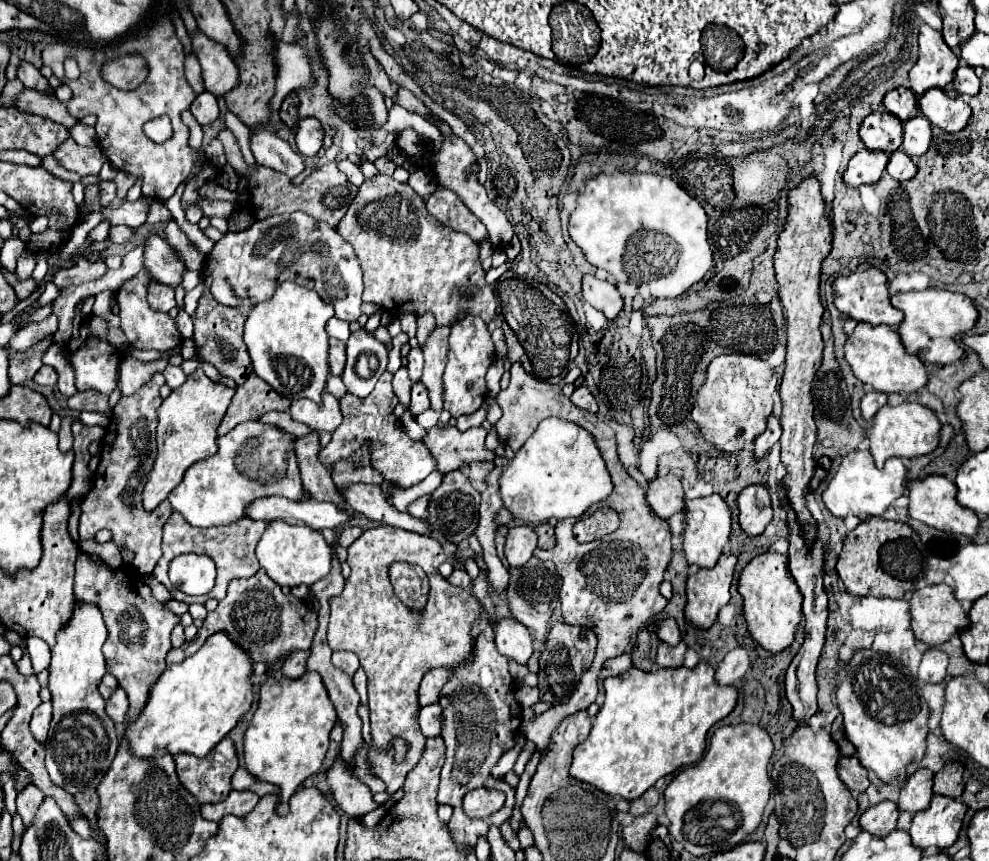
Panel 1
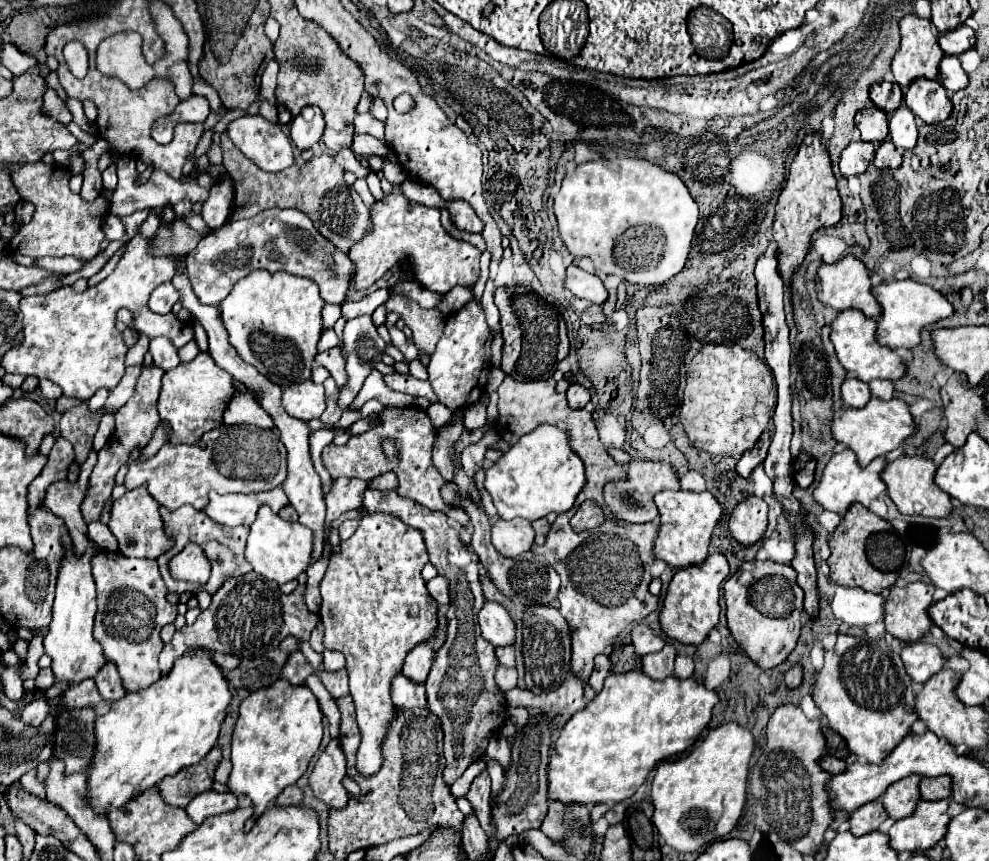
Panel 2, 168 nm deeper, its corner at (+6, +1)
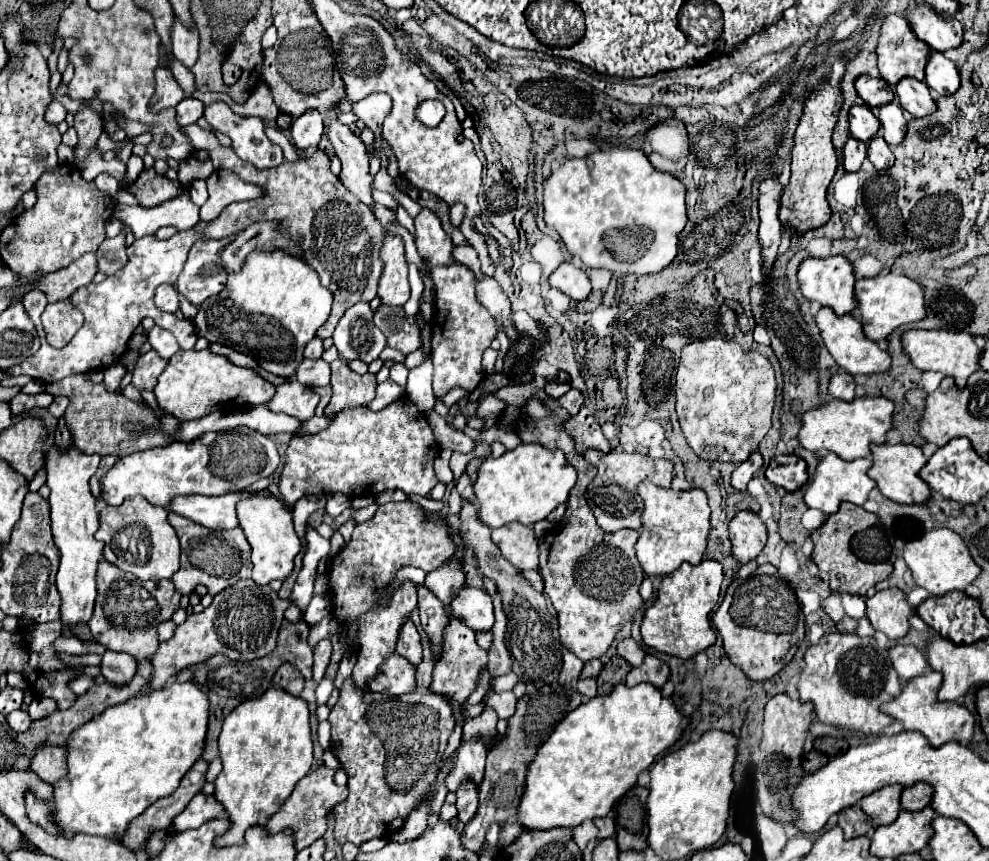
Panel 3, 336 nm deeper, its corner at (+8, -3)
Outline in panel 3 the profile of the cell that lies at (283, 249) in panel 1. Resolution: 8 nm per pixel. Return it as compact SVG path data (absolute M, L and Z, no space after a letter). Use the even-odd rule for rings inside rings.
M264 220L264 222L254 222L248 228L244 228L242 232L236 232L232 236L220 238L220 240L198 240L190 252L188 252L188 260L184 264L182 274L178 276L176 282L176 290L186 296L194 306L200 306L206 298L220 294L226 288L226 280L230 274L238 272L242 268L242 264L246 262L248 254L254 250L262 250L262 252L272 252L272 250L284 250L288 252L292 258L304 260L304 250L302 250L302 240L294 240L278 220Z

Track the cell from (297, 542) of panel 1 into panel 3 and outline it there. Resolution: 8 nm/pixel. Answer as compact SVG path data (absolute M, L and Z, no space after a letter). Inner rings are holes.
M252 496L248 500L242 500L236 506L236 512L240 528L252 546L252 580L262 586L270 584L272 580L286 580L294 572L294 558L302 550L302 540L294 530L292 514L284 508L284 504L280 504L276 496Z

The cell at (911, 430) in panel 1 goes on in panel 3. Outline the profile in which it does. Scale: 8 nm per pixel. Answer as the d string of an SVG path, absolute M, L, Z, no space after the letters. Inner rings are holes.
M864 396L852 402L830 400L818 410L810 410L804 414L798 440L806 450L812 452L828 450L838 454L842 460L852 462L868 456L870 444L884 444L888 440L886 436L892 430L892 412L894 412L894 404L886 398Z

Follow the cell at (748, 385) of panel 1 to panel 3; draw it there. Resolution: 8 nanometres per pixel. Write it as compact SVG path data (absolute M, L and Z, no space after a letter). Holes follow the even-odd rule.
M706 338L688 344L682 350L676 374L676 414L688 446L704 460L744 462L758 450L760 440L770 430L770 416L776 398L776 380L772 364L758 352L746 352L736 342L722 338Z

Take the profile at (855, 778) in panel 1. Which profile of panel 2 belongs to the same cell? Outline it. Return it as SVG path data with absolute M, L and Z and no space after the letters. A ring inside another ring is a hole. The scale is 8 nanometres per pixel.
M824 754L824 756L820 758L820 766L822 766L822 770L826 770L828 774L840 774L840 772L844 772L846 762L840 760L840 758L836 758L836 756Z

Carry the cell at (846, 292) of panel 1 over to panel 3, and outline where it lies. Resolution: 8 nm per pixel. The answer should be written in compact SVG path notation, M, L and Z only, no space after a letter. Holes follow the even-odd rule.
M828 256L828 258L818 258L818 260L806 258L798 270L798 284L800 284L802 294L808 300L816 300L822 306L832 308L836 314L852 314L858 306L858 300L854 296L854 284L856 284L854 266L844 256Z

